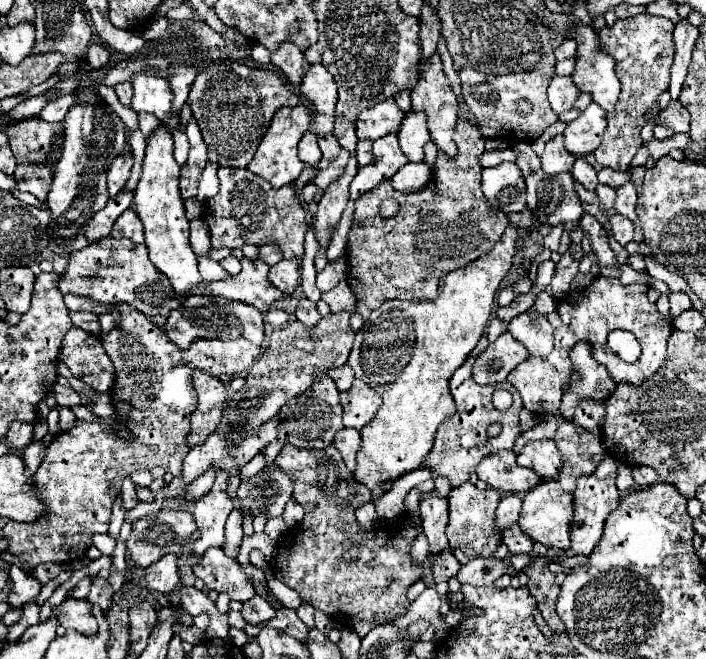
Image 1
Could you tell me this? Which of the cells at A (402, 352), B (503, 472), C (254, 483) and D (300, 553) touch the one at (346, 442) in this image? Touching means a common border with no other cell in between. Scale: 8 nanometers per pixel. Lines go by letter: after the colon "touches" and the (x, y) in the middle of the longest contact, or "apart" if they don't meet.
A: touches (357, 451)
B: apart
C: apart
D: touches (342, 458)

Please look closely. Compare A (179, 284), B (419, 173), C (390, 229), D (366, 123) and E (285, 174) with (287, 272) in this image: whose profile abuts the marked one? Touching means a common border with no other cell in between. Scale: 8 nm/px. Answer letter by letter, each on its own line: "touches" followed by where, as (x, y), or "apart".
A: apart
B: apart
C: apart
D: apart
E: apart

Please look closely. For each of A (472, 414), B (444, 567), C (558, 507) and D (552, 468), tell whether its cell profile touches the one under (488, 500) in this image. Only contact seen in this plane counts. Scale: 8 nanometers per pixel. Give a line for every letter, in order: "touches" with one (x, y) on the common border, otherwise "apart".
A: touches (460, 484)
B: touches (454, 555)
C: apart
D: apart

